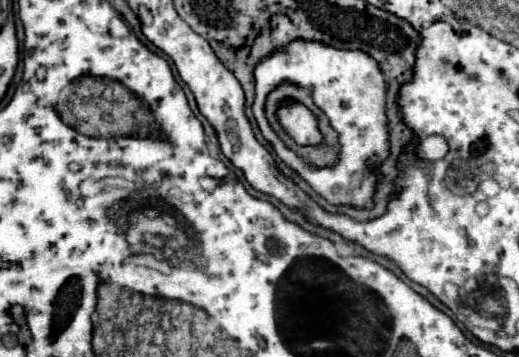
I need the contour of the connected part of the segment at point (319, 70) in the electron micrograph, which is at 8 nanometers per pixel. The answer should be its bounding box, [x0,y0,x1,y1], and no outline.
[252,39,391,209]

